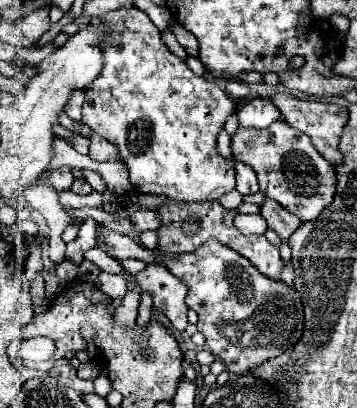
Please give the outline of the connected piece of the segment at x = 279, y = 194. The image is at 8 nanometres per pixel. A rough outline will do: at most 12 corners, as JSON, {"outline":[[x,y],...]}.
{"outline":[[283,119],[239,129],[233,159],[261,193],[313,221],[335,167]]}

